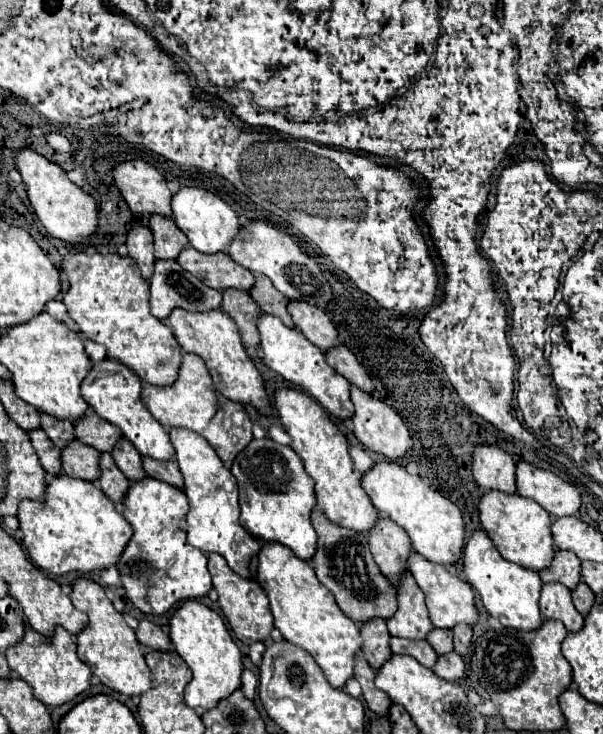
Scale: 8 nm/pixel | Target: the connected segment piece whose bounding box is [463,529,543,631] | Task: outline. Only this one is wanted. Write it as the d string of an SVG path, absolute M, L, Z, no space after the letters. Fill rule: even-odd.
M475 529L463 549L463 577L479 593L487 613L497 617L501 625L523 631L531 631L541 625L543 617L539 613L539 575L531 569L523 569L521 565L503 559L483 529Z

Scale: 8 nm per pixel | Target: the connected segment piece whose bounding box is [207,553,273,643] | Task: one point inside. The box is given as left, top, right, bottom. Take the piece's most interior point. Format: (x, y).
(244, 604)

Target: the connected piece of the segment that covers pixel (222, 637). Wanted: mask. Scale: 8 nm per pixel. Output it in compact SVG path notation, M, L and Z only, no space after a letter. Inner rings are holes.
M197 599L183 601L181 607L173 613L169 621L169 639L173 649L183 657L183 661L193 671L191 681L185 687L185 703L193 709L205 711L211 709L219 699L231 695L231 691L239 689L241 685L241 653L235 641L231 639L223 619L211 611L207 605L199 603Z

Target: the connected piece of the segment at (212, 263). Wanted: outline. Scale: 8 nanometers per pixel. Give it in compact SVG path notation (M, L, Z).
M185 247L183 253L179 253L177 263L185 271L189 271L191 275L195 275L197 279L215 289L227 289L227 287L249 289L255 283L255 275L249 269L235 263L223 251L203 255L193 247Z

